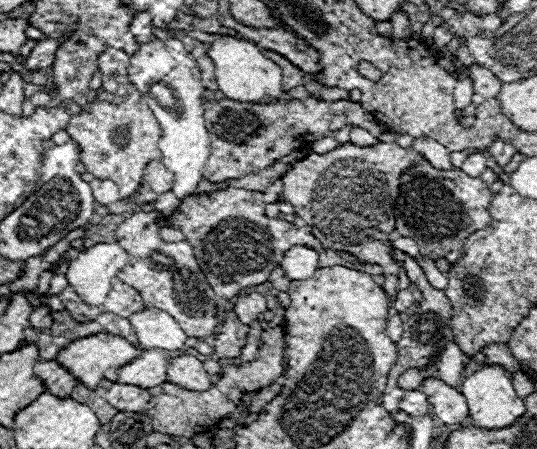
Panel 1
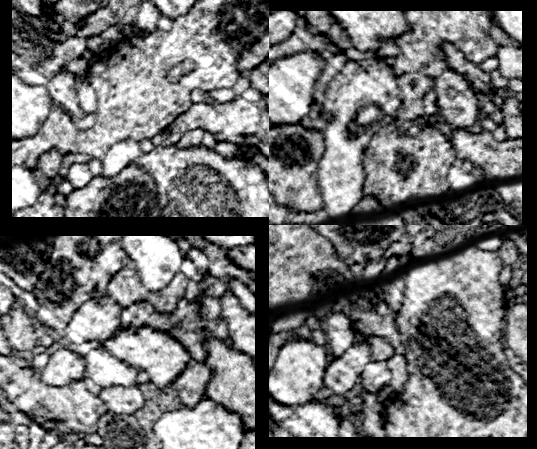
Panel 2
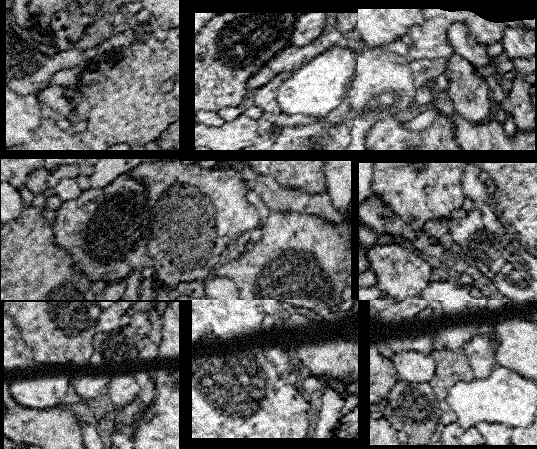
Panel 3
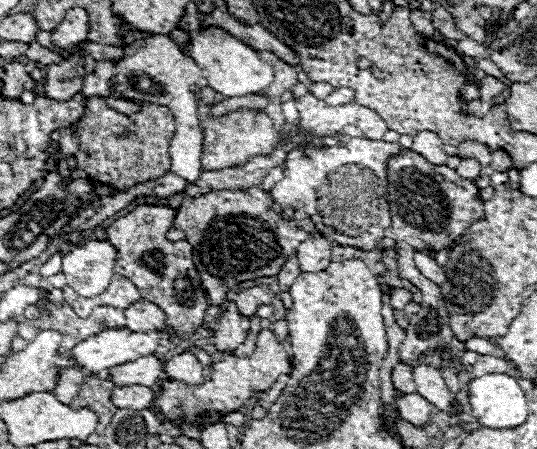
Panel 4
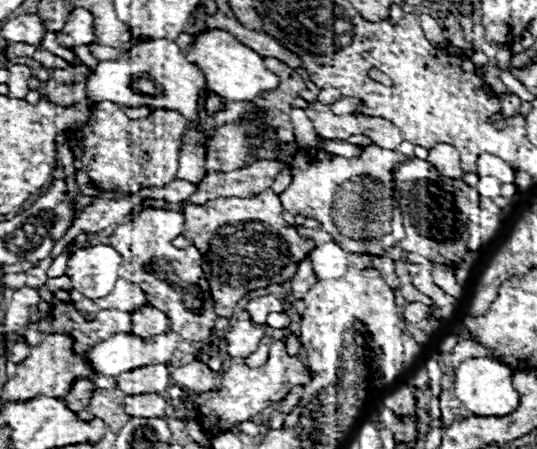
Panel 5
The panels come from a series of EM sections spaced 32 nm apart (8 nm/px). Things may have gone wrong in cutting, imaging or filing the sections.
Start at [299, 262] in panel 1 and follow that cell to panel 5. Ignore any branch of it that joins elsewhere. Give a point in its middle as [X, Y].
[330, 261]

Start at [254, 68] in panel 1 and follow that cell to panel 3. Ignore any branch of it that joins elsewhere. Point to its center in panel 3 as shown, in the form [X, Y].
[317, 87]

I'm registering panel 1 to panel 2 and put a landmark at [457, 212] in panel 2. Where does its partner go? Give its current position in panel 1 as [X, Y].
[59, 216]

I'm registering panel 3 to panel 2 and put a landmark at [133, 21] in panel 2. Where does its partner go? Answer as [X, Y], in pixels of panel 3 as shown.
[128, 34]

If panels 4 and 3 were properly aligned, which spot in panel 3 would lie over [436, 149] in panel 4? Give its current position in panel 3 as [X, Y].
[102, 170]

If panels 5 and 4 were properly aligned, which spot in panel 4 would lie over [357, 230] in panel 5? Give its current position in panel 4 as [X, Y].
[345, 220]

